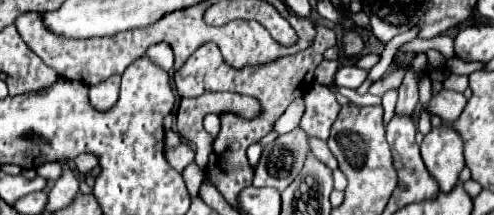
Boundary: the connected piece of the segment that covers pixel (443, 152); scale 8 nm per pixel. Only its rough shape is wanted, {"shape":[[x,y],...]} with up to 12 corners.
{"shape":[[449,124],[433,128],[421,158],[439,190],[465,168],[463,142]]}

